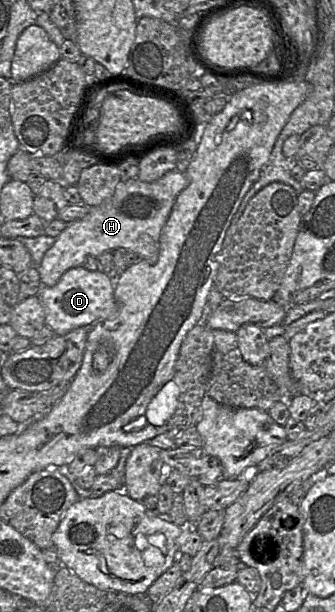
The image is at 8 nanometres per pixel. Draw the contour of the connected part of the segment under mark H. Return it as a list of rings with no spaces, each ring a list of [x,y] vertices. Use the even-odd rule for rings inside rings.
[[[176,169],[167,172],[153,182],[143,182],[139,179],[119,182],[114,194],[96,207],[89,207],[89,213],[82,219],[68,223],[68,226],[56,237],[55,243],[44,254],[37,269],[41,284],[52,287],[57,284],[61,276],[69,269],[82,266],[87,257],[98,257],[104,252],[123,250],[136,253],[149,264],[155,264],[159,254],[159,238],[173,204],[180,192],[188,186],[188,179],[184,173]]]

